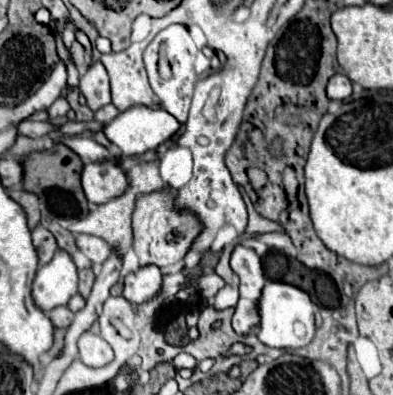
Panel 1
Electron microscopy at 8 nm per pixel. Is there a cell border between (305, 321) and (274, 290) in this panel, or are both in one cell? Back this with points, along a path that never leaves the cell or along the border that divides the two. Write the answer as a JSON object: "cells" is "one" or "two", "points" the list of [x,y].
{"cells":"one","points":[[285,308]]}

